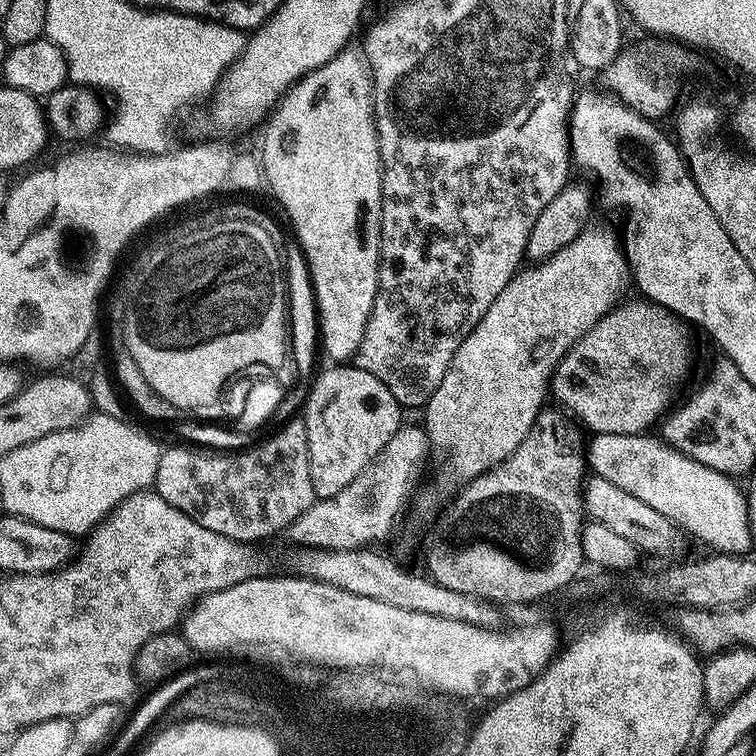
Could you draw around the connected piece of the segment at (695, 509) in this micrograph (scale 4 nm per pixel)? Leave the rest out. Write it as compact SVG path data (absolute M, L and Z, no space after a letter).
M594 434L586 444L586 462L595 475L629 491L674 525L709 544L709 549L725 556L743 556L753 551L748 497L741 485L739 488L733 477L691 460L657 435Z

